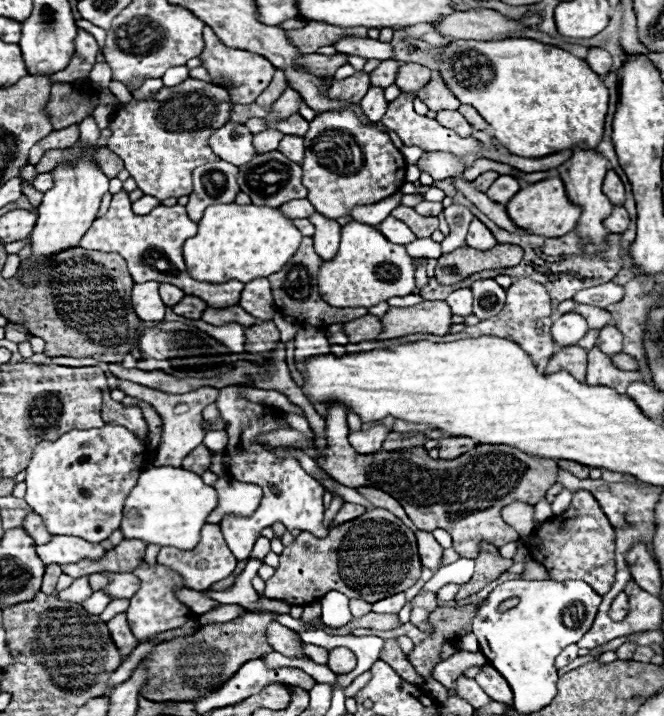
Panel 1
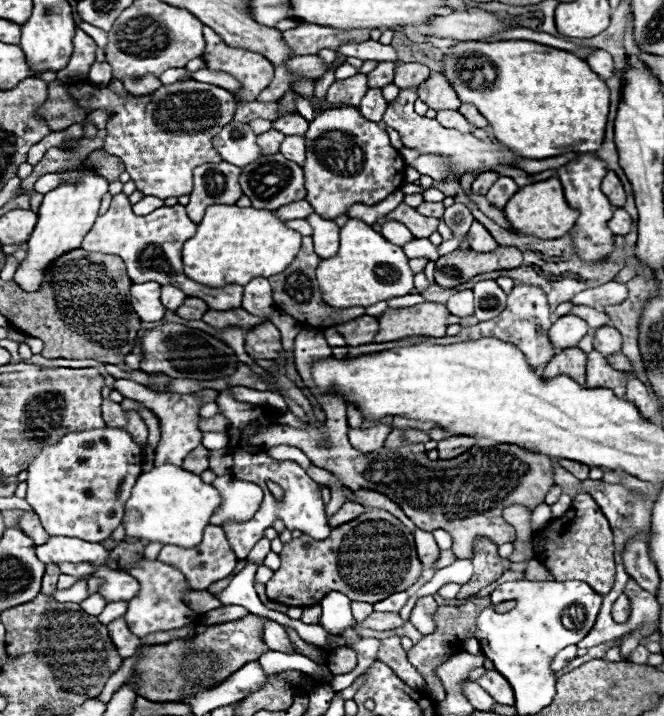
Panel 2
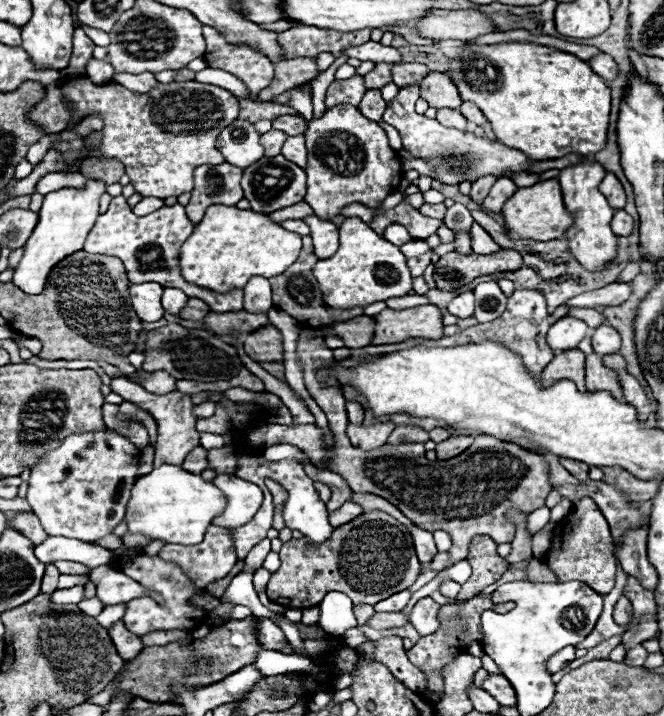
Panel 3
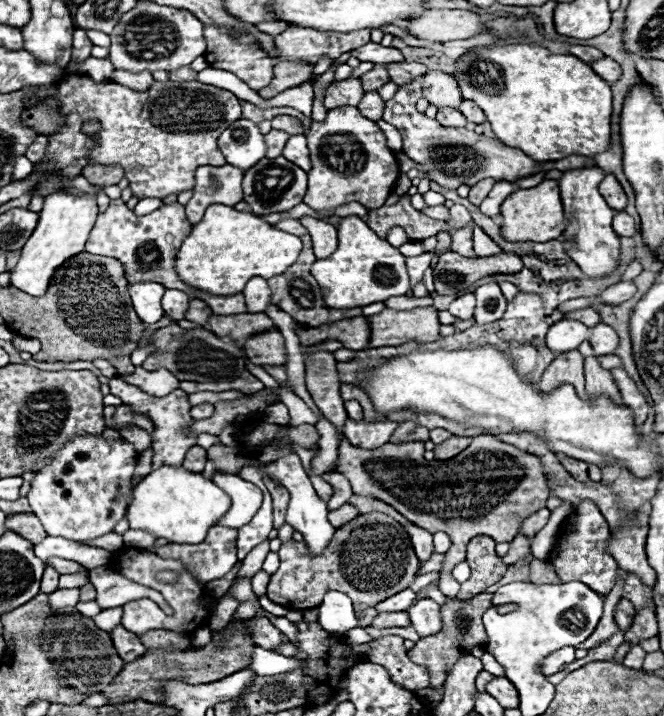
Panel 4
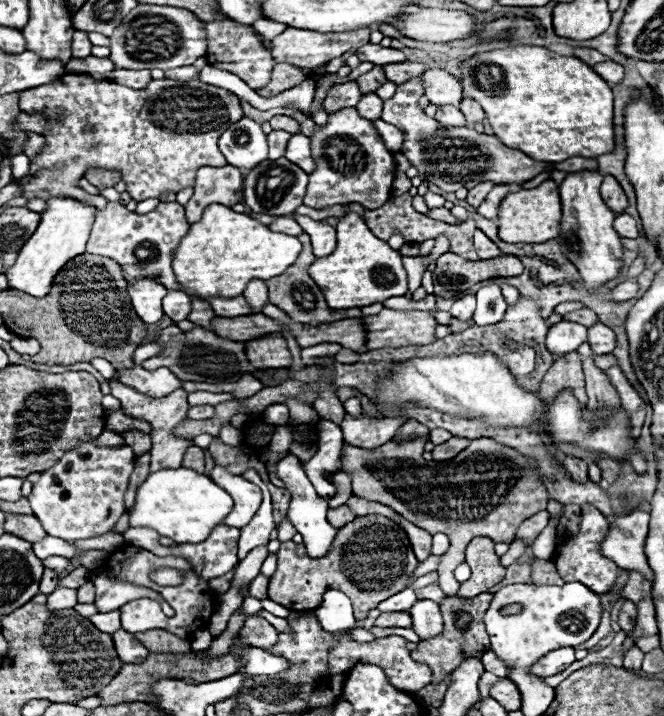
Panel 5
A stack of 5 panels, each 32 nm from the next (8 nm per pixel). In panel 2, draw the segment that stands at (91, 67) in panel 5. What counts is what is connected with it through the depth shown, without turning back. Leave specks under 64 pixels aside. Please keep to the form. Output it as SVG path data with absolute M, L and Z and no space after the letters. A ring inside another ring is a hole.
M94 62L92 68L90 68L90 74L88 74L88 80L100 88L108 86L110 80L112 80L112 68L106 64L106 62Z

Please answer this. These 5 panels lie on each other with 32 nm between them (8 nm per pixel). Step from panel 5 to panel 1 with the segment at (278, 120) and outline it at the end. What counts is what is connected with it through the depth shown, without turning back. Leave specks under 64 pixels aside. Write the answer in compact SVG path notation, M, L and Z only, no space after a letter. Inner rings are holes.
M298 114L298 116L290 116L288 120L282 120L276 124L276 130L284 132L284 134L294 134L294 136L304 136L304 132L308 132L308 122Z

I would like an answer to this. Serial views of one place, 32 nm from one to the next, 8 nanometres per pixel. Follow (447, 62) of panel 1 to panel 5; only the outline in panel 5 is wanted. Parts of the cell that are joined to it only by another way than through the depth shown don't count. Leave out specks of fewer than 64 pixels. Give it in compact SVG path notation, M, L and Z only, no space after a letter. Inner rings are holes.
M512 46L512 48L502 48L502 50L492 50L492 52L482 52L482 54L476 54L476 56L470 56L468 60L460 62L460 70L462 70L462 78L460 78L460 84L462 84L462 92L464 96L476 100L484 112L486 112L486 118L488 122L492 124L494 128L494 134L508 146L508 148L516 148L516 150L522 150L526 156L530 156L532 160L538 160L538 162L562 162L566 160L568 156L584 156L584 158L596 158L600 154L608 154L612 152L612 144L614 144L614 130L612 130L612 90L608 86L606 80L602 80L588 64L584 64L582 60L578 58L572 58L572 56L558 56L542 46Z

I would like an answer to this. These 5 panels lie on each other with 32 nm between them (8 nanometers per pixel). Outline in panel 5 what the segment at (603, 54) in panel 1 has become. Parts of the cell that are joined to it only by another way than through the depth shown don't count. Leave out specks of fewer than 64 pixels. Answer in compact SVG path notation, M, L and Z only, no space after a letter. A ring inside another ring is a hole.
M612 60L600 62L594 66L594 70L608 82L608 84L618 84L624 78L624 68Z

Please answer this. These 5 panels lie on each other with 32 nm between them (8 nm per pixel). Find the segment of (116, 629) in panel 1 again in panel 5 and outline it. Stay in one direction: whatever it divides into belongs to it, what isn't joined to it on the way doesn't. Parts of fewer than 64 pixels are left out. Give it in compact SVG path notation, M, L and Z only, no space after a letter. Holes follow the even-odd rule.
M118 630L112 634L114 638L114 648L118 652L118 658L124 664L136 664L148 656L148 650L134 638L134 634L128 634L126 630Z

